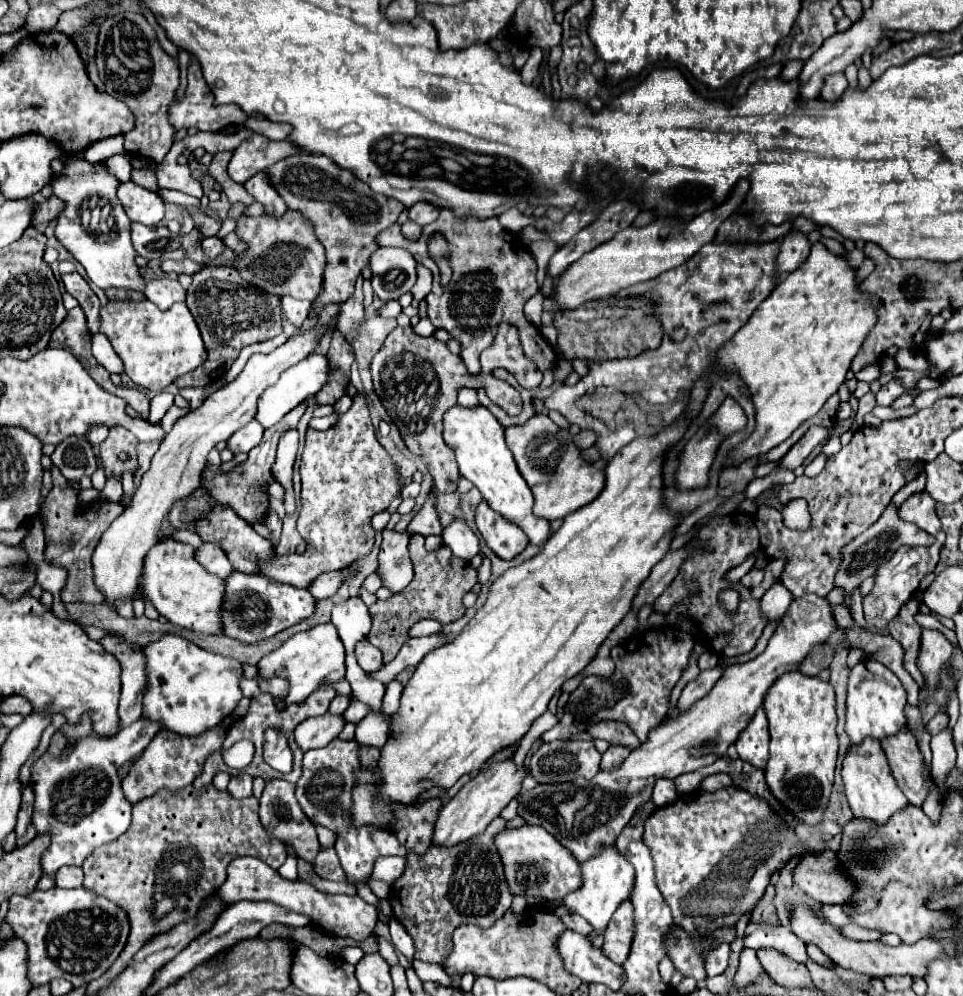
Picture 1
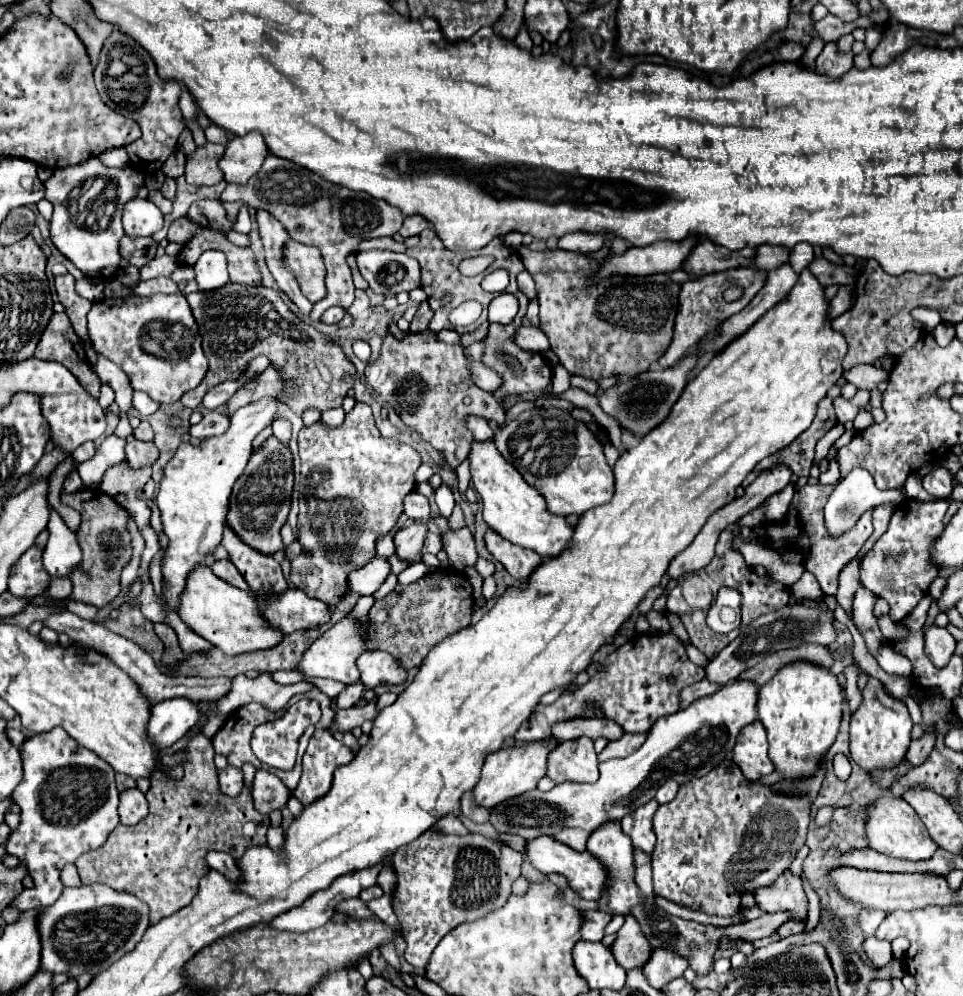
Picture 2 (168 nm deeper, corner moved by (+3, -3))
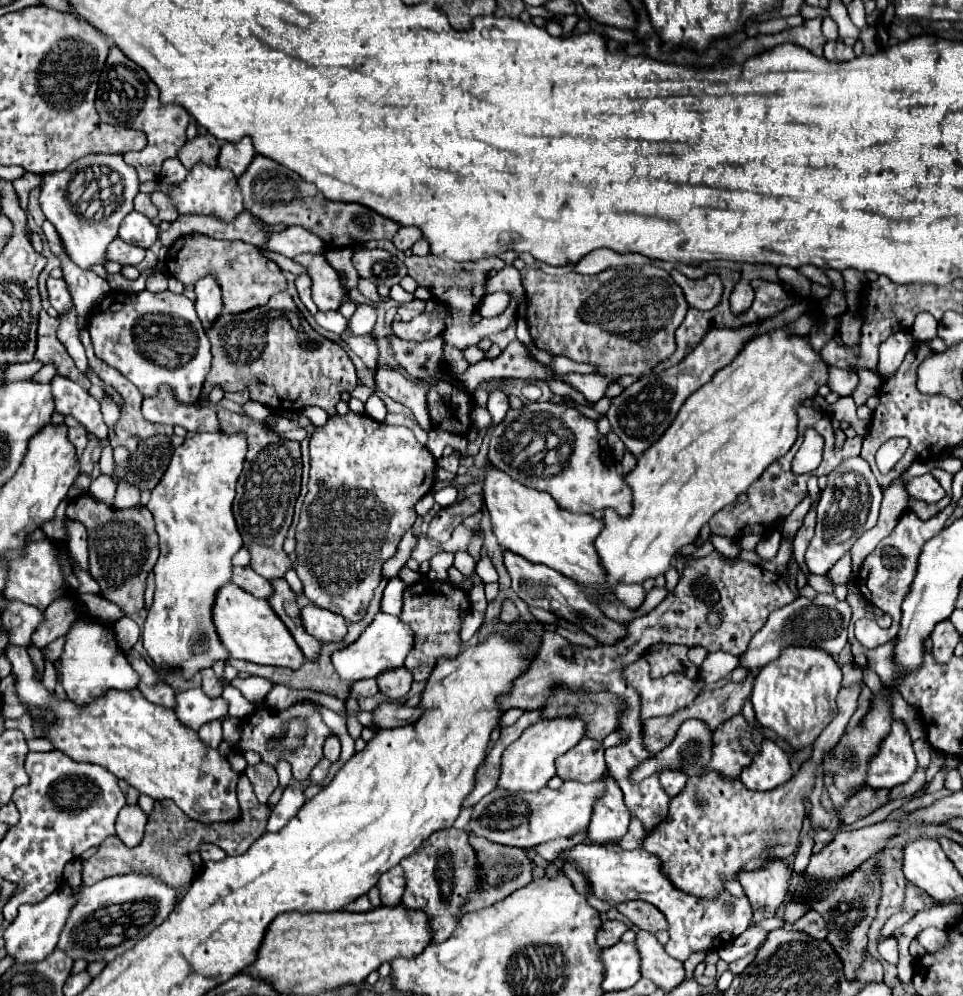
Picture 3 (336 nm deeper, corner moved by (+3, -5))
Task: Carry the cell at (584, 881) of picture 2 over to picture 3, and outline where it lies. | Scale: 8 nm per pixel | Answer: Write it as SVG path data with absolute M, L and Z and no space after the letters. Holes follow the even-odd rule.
M578 844L576 848L560 854L564 860L574 860L580 872L590 880L592 892L616 906L624 900L644 900L654 904L664 916L670 926L670 940L666 944L666 952L676 960L686 960L692 952L706 950L712 944L722 946L738 938L748 926L752 918L752 908L746 896L734 898L730 892L718 894L718 898L696 898L692 894L682 894L668 878L662 874L662 862L656 854L646 852L644 848L638 850L622 850L620 846L598 846L598 844Z

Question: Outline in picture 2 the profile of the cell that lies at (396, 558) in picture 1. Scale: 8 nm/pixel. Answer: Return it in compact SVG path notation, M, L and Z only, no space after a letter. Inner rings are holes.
M412 524L408 528L400 528L394 534L394 544L396 544L396 556L408 564L420 562L422 554L422 544L426 536L426 526L424 524Z

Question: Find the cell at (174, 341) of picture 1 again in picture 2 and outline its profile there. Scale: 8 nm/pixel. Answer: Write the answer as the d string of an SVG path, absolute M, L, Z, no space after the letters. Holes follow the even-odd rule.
M182 292L154 294L148 298L134 294L128 298L102 298L94 302L88 314L88 332L98 354L120 366L128 374L134 390L146 392L160 404L180 400L184 392L202 382L208 370L202 338Z

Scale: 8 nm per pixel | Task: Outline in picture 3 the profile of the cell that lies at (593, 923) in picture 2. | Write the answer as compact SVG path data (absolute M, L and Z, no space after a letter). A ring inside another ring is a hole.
M608 920L602 924L602 928L598 930L596 938L598 938L598 946L600 948L610 948L614 944L620 942L622 934L628 930L628 926L624 922L618 922L618 920Z

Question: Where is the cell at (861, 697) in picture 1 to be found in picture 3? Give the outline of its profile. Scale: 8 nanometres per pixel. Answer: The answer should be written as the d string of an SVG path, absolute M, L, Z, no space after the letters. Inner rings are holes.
M894 720L888 738L880 744L878 756L874 756L868 764L868 780L866 784L874 790L906 784L916 772L918 762L912 750L912 740L908 728Z

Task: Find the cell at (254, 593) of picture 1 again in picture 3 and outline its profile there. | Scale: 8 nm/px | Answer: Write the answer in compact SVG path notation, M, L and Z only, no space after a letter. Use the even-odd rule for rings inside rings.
M306 606L302 610L302 622L306 632L320 642L342 642L348 632L348 624L342 616L318 606Z

